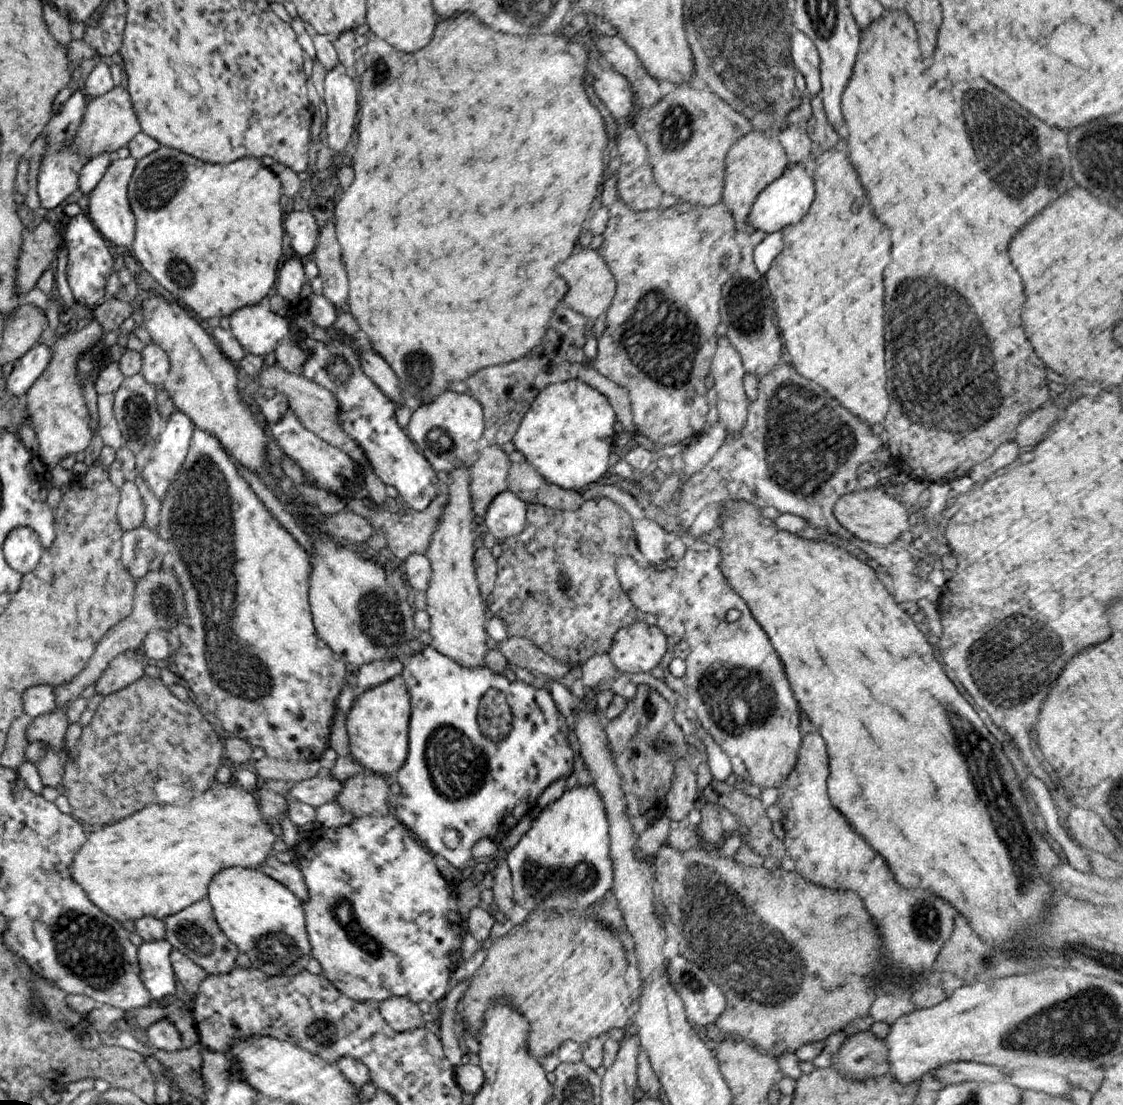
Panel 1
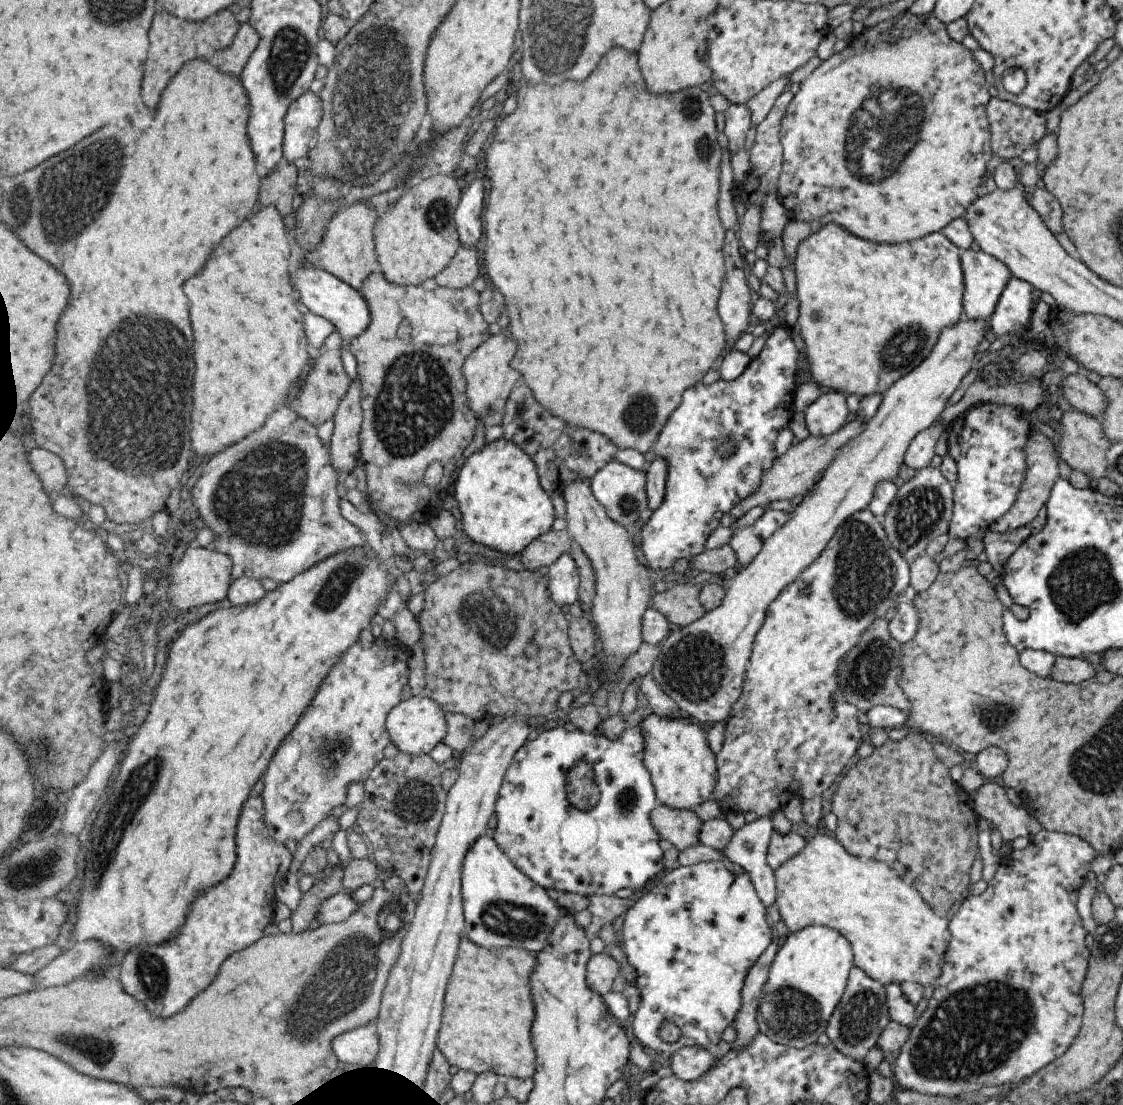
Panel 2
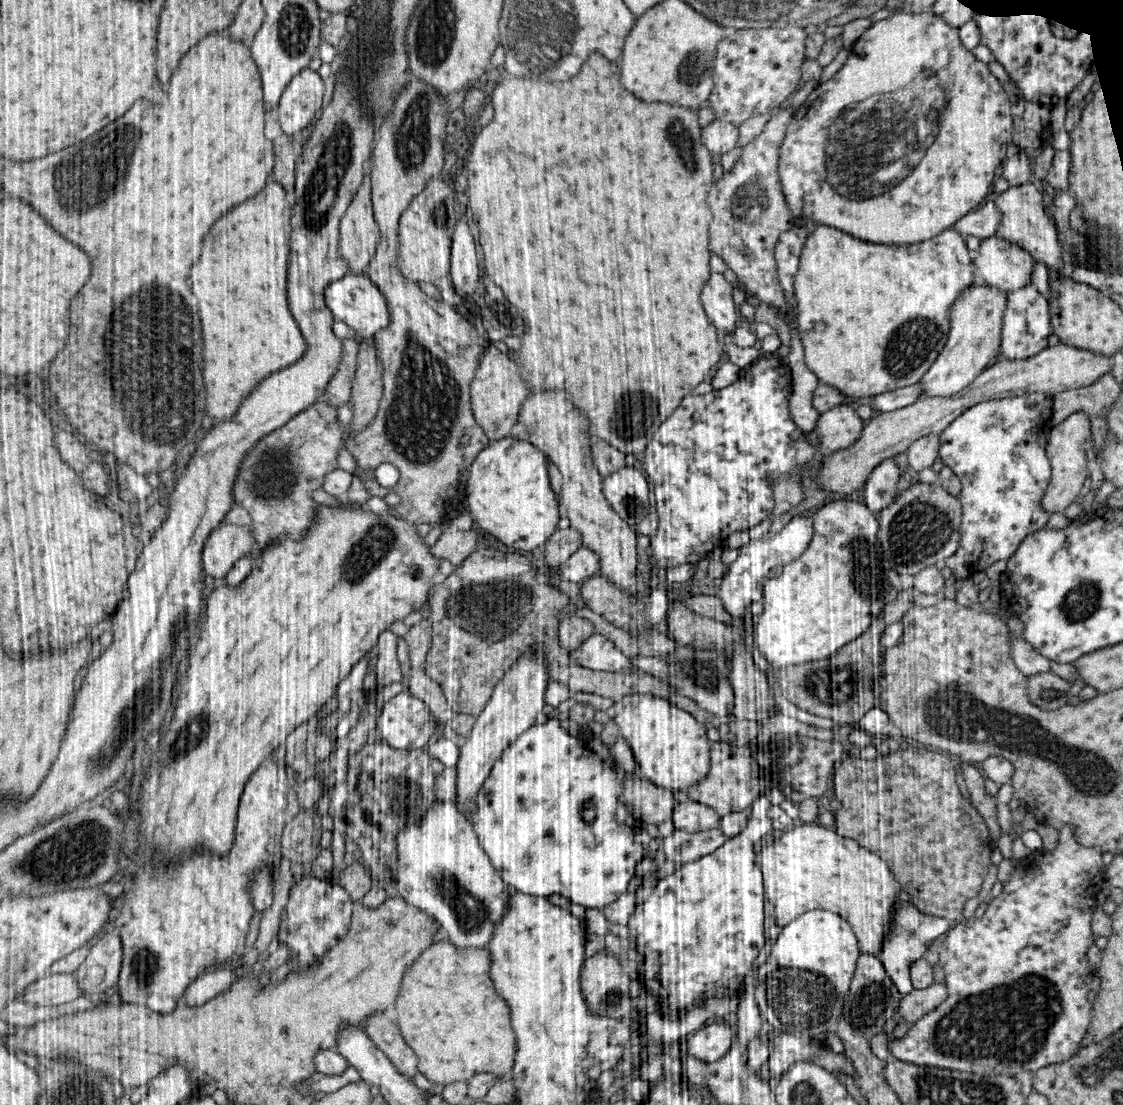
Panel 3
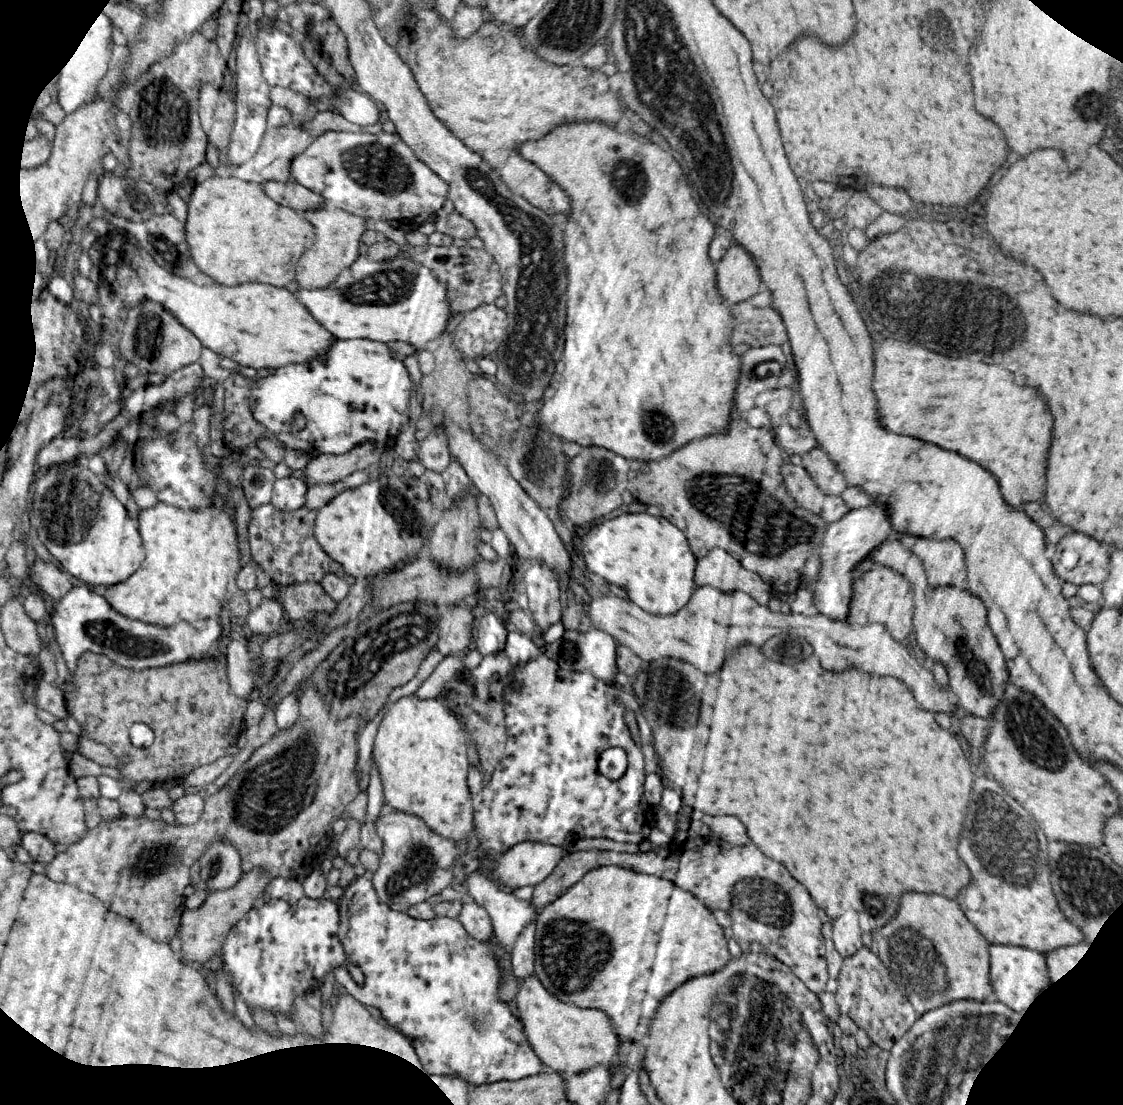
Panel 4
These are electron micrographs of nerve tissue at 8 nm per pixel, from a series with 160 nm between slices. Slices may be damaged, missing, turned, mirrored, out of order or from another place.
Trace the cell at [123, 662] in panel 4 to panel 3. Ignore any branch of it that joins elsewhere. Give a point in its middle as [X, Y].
[909, 933]

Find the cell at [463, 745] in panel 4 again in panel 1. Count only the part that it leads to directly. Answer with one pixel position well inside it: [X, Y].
[251, 655]

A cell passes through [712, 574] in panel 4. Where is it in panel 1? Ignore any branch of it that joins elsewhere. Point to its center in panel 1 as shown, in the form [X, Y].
[588, 290]

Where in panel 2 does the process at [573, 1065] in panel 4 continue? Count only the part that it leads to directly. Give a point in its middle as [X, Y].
[703, 666]

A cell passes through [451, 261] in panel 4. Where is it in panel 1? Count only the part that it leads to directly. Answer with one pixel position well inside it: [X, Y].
[646, 779]

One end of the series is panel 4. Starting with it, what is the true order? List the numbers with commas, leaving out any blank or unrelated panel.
4, 3, 2, 1

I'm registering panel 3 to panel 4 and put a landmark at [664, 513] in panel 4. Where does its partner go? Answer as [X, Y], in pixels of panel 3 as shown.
[467, 480]

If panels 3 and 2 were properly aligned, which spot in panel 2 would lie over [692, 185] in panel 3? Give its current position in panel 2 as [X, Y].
[708, 157]

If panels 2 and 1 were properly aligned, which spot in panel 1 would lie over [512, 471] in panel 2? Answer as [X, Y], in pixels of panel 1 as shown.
[551, 399]

